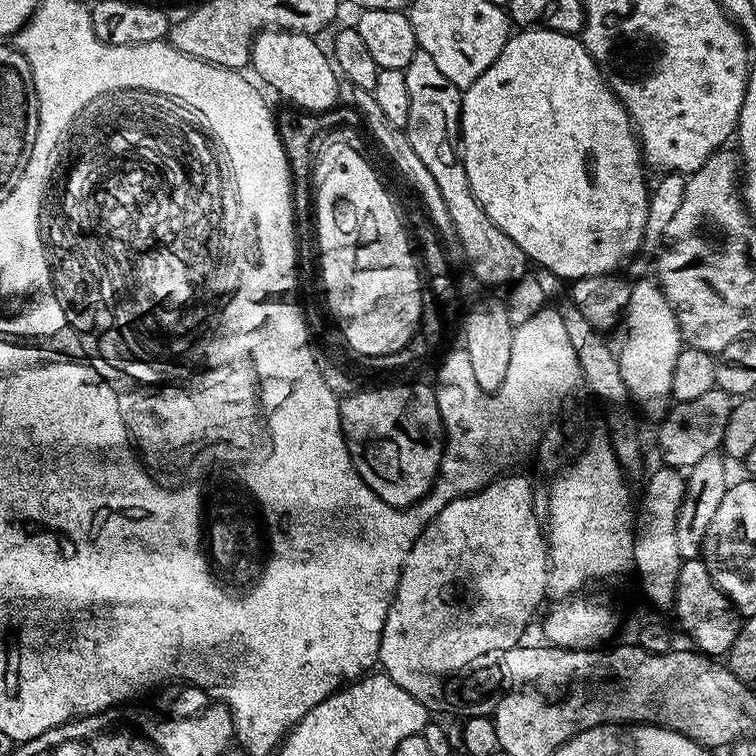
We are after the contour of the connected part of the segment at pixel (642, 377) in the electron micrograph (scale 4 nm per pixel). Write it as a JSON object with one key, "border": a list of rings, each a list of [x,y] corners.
{"border":[[[655,279],[632,284],[630,302],[622,316],[623,322],[628,329],[624,332],[624,345],[618,348],[618,355],[626,390],[637,405],[640,403],[644,407],[646,415],[663,417],[670,404],[674,362],[678,362],[682,337],[668,295]]]}

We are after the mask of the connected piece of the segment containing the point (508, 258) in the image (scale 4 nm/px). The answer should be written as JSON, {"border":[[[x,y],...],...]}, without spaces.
{"border":[[[419,50],[410,58],[410,62],[403,70],[406,78],[406,91],[410,94],[410,118],[406,129],[408,141],[414,154],[418,154],[418,158],[422,158],[422,166],[426,166],[426,170],[430,170],[430,174],[434,174],[434,182],[438,182],[442,202],[446,202],[446,210],[450,210],[450,218],[454,222],[456,244],[464,251],[464,260],[468,263],[473,278],[480,284],[489,284],[492,288],[500,288],[503,284],[503,288],[515,284],[517,280],[529,275],[530,261],[524,251],[514,242],[514,238],[510,238],[498,226],[494,226],[494,222],[486,214],[486,210],[482,210],[482,206],[476,201],[470,190],[464,162],[458,151],[462,144],[460,135],[461,89],[456,88],[454,82],[450,82],[450,78],[446,78],[446,74],[442,74],[442,70],[438,70],[438,66],[434,62],[434,58],[430,58],[430,54]]]}

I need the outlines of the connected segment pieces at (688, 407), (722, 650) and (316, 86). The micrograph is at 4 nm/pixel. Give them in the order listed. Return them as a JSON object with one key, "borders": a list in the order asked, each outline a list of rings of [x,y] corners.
{"borders":[[[[721,388],[706,390],[698,398],[690,398],[690,402],[676,402],[667,409],[660,424],[660,456],[670,468],[690,470],[702,458],[719,453],[724,443],[726,422],[730,422],[730,410],[734,397],[726,394]]],[[[703,559],[685,560],[678,570],[678,590],[676,591],[676,602],[674,613],[680,628],[693,640],[695,647],[703,652],[705,656],[713,658],[723,657],[734,646],[734,638],[738,638],[742,617],[736,611],[736,607],[728,601],[728,596],[714,582],[710,570],[704,564]]],[[[278,28],[257,32],[252,41],[251,71],[256,71],[289,105],[305,112],[335,109],[341,81],[329,53],[325,49],[323,52],[316,42],[305,32],[282,32]]]]}

